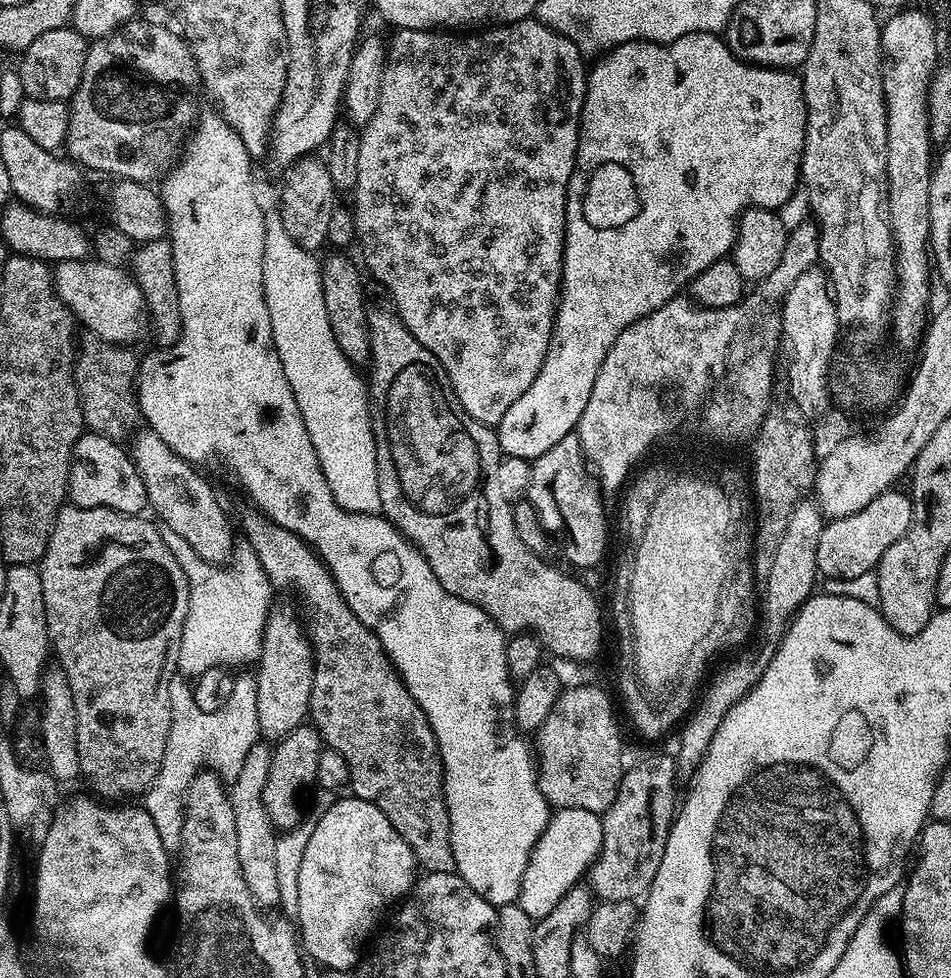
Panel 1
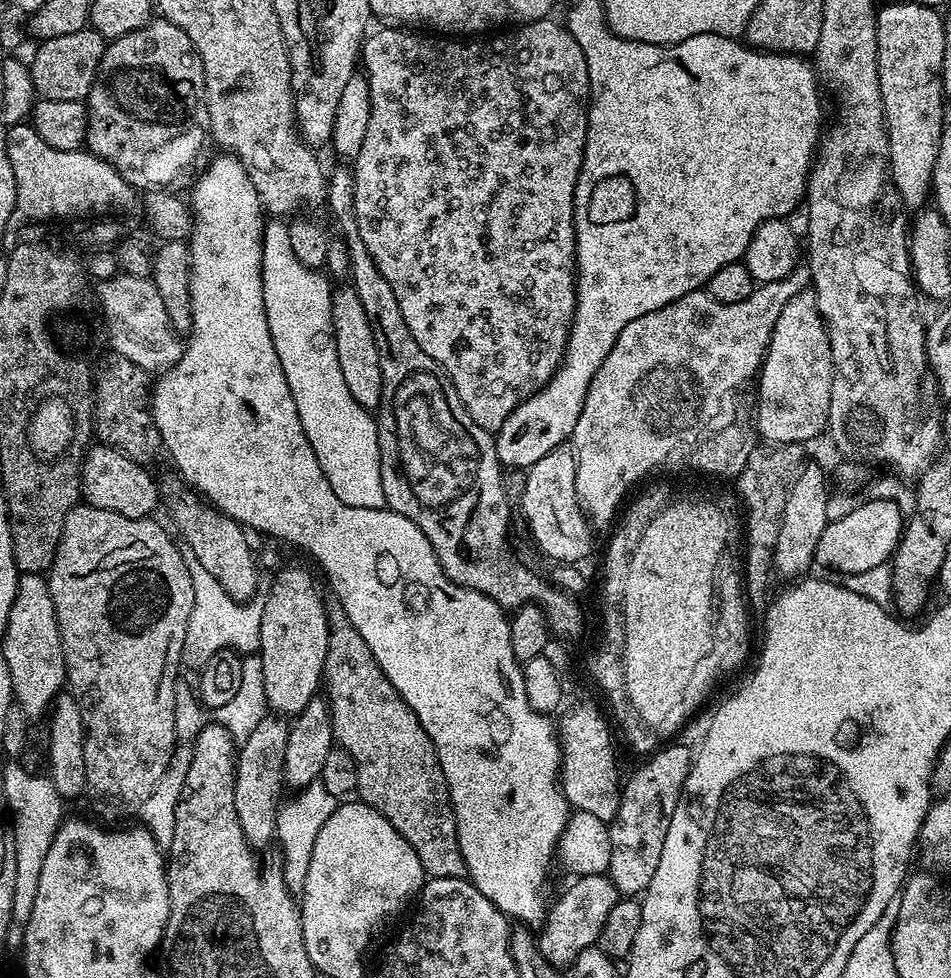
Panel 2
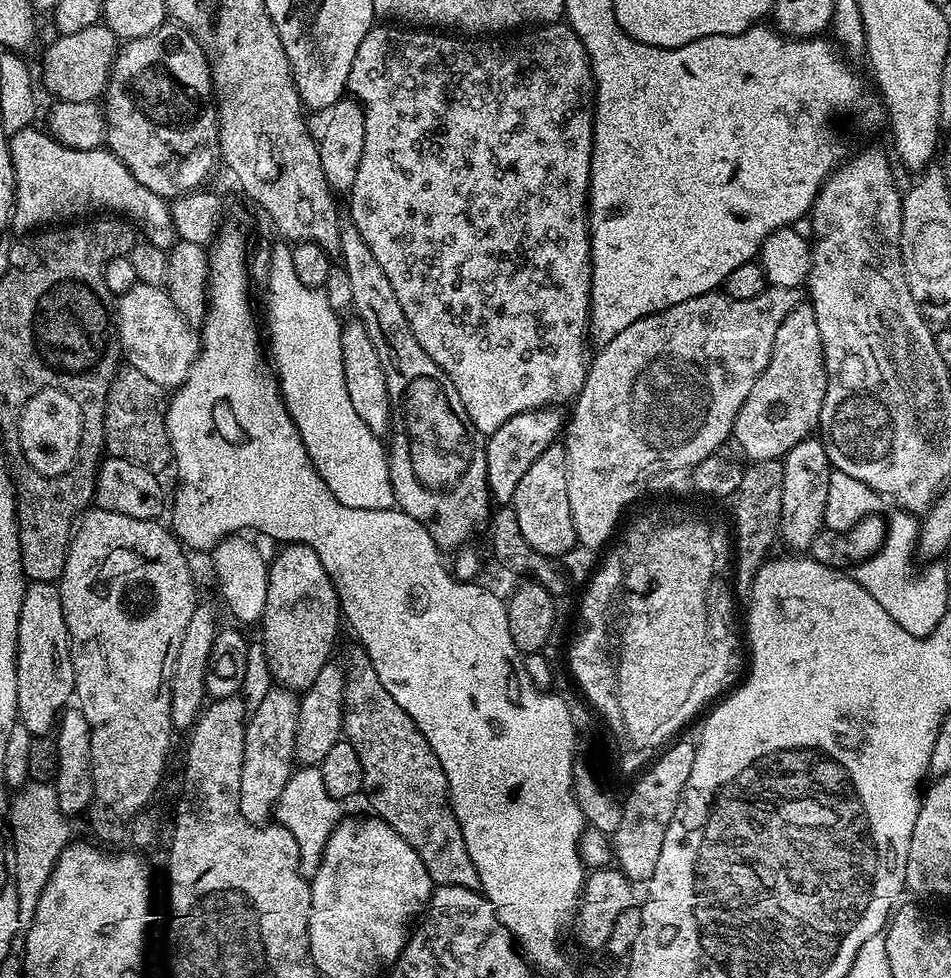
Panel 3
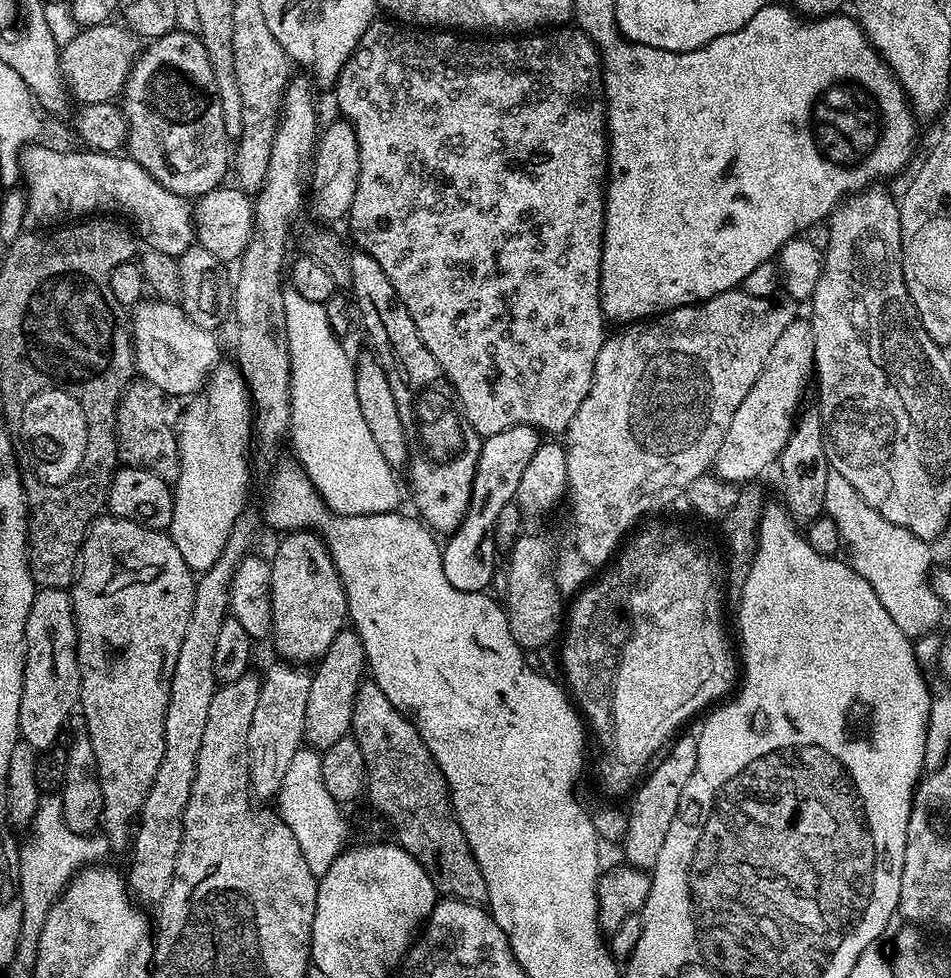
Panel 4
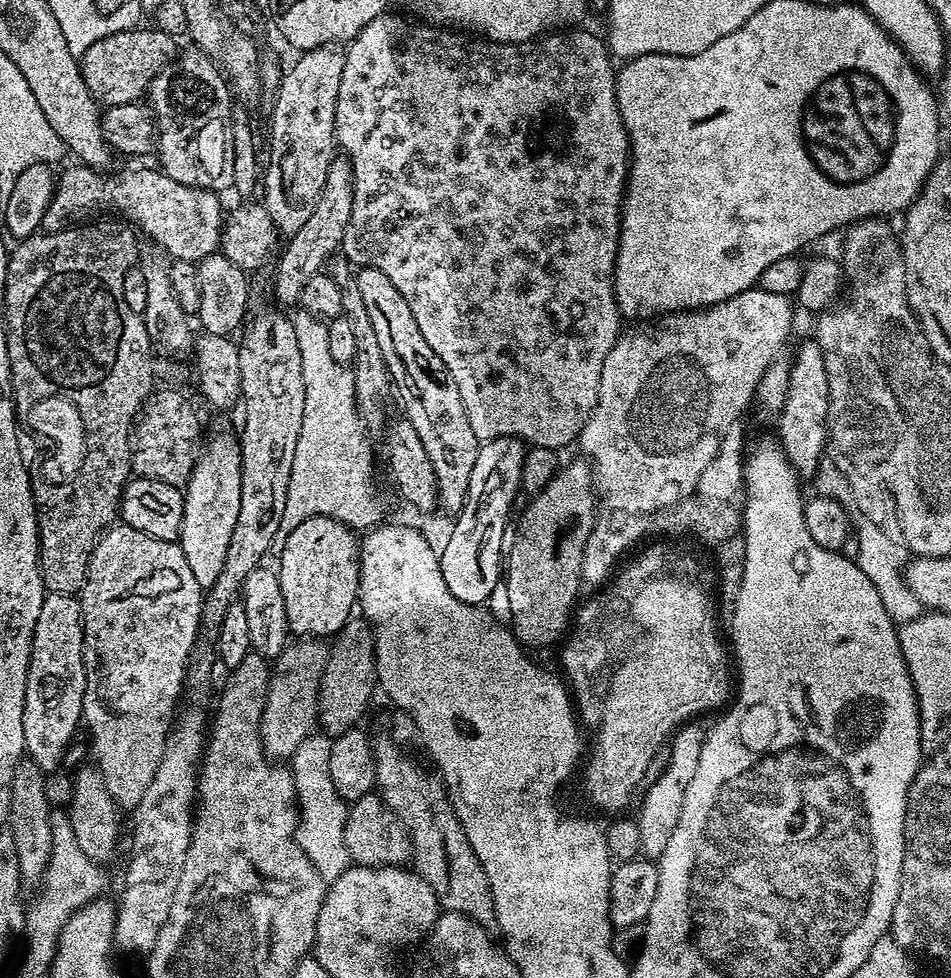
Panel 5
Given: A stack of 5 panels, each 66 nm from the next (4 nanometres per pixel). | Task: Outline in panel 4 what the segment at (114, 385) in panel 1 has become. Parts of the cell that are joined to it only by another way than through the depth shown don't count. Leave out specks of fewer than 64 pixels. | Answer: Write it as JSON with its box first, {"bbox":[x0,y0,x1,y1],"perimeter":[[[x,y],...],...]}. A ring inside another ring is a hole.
{"bbox":[116,378,182,481],"perimeter":[[[136,378],[125,388],[116,407],[116,439],[118,456],[127,467],[145,468],[163,480],[175,481],[180,472],[180,441],[178,429],[182,415],[179,399],[170,397],[158,386],[143,378]]]}

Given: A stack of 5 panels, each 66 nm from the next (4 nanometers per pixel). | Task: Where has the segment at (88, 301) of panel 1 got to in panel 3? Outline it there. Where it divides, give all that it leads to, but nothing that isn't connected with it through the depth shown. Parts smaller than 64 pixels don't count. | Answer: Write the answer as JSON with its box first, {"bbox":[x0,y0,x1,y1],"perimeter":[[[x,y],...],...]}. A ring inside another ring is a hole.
{"bbox":[114,282,200,390],"perimeter":[[[137,282],[118,296],[114,304],[114,323],[120,333],[122,356],[131,367],[142,370],[150,382],[158,382],[165,390],[175,390],[190,374],[190,366],[200,354],[200,332],[180,313],[178,306],[168,297],[161,286],[150,286]]]}

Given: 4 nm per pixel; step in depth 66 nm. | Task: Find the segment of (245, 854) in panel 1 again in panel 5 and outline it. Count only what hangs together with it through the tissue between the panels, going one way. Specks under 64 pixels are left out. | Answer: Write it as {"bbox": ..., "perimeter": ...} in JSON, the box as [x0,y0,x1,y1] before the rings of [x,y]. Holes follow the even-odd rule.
{"bbox":[260,638,329,762],"perimeter":[[[300,638],[289,643],[284,652],[276,657],[271,665],[272,677],[266,694],[266,706],[262,710],[260,723],[260,741],[264,747],[264,755],[276,762],[287,761],[298,749],[302,740],[314,732],[318,724],[318,698],[322,674],[326,670],[329,645],[320,638]]]}

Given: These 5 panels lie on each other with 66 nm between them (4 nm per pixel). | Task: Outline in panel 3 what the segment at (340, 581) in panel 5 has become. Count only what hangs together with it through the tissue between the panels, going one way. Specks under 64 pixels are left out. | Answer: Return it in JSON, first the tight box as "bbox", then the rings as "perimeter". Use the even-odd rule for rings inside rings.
{"bbox":[258,544,342,690],"perimeter":[[[286,544],[279,549],[276,557],[271,557],[268,566],[268,585],[266,586],[266,610],[258,621],[259,627],[264,627],[262,643],[273,681],[281,688],[303,690],[309,688],[318,678],[318,670],[333,659],[332,647],[336,644],[336,635],[342,628],[342,613],[340,599],[336,587],[330,582],[326,570],[322,566],[322,558],[310,550],[305,544]]]}

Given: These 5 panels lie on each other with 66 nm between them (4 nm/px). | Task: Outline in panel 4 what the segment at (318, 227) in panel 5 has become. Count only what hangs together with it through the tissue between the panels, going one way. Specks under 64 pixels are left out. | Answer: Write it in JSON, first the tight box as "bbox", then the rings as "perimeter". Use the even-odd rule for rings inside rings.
{"bbox":[310,118,359,221],"perimeter":[[[336,118],[333,124],[325,128],[323,125],[310,169],[310,200],[316,203],[318,219],[343,221],[351,213],[354,194],[358,190],[359,173],[358,138],[351,124],[343,118]]]}

